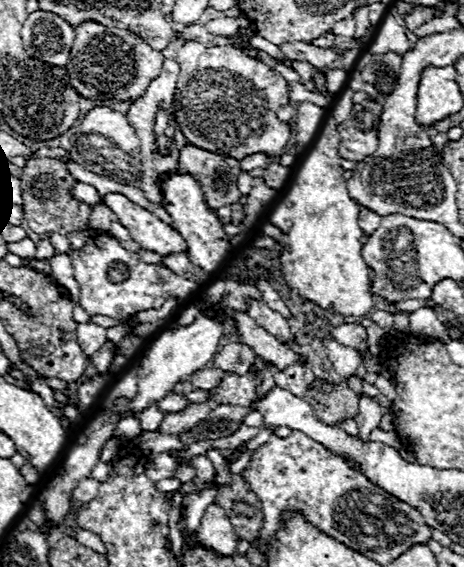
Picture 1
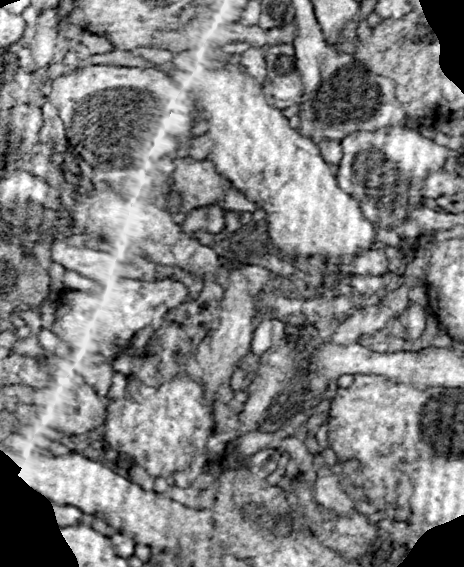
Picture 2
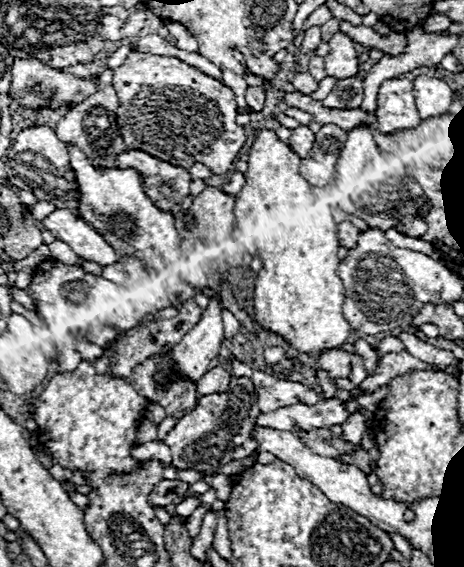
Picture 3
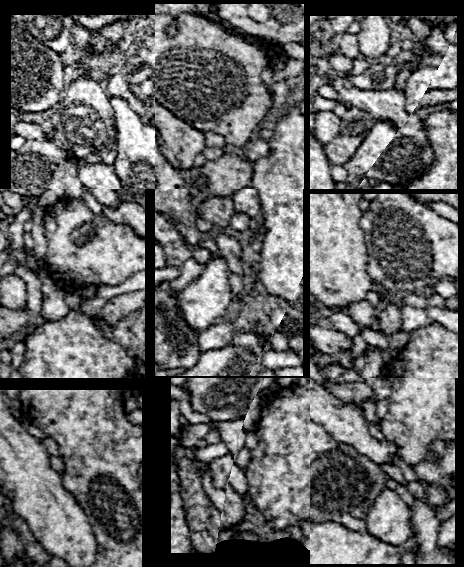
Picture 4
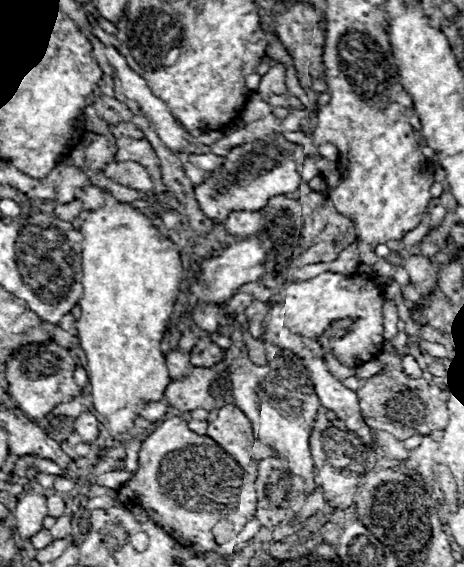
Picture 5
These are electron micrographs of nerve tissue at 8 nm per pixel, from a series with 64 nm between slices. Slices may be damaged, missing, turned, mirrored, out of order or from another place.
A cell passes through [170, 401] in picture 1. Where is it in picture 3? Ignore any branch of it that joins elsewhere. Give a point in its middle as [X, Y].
[154, 412]

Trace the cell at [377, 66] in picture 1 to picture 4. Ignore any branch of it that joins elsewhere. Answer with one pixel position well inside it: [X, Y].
[376, 78]

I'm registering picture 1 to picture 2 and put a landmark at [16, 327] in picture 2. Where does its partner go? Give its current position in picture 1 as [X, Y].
[39, 241]

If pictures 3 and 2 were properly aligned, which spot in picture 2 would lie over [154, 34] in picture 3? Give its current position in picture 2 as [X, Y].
[65, 50]

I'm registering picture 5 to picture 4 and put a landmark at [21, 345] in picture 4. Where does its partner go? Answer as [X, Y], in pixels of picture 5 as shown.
[422, 221]

